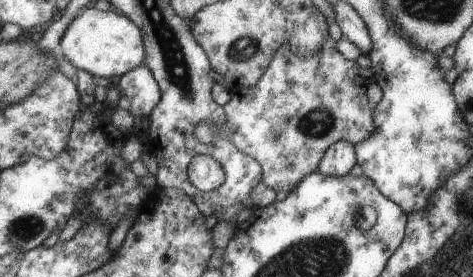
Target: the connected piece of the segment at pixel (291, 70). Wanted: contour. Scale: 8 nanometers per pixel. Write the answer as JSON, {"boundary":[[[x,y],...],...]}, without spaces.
{"boundary":[[[288,44],[282,45],[258,83],[246,94],[234,95],[234,101],[223,107],[228,115],[223,133],[243,154],[261,164],[264,183],[274,193],[290,193],[306,176],[317,171],[328,149],[337,141],[346,140],[356,147],[376,131],[372,123],[375,107],[370,107],[369,99],[366,99],[366,80],[360,77],[354,60],[345,59],[333,45],[320,48],[311,56],[299,56]]]}

